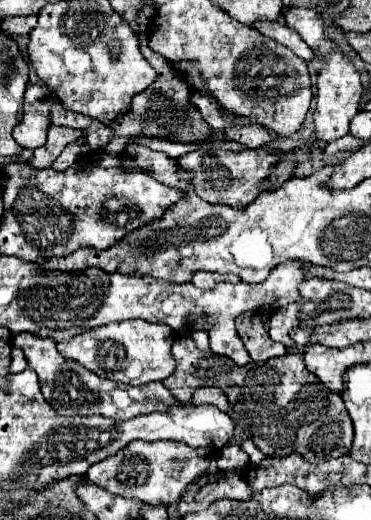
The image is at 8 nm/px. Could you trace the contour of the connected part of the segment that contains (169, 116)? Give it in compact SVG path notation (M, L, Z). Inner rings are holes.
M147 34L143 38L139 38L141 44L141 54L145 56L145 60L157 70L157 80L141 94L137 94L133 98L133 106L127 114L119 116L111 128L115 130L115 138L105 146L105 152L111 156L119 156L125 150L125 144L129 138L139 138L139 136L155 136L161 140L171 140L171 142L201 142L207 140L211 134L211 128L207 126L207 122L201 118L199 110L193 106L193 102L189 100L189 86L179 80L165 58L161 58L157 52L153 52L147 46Z

